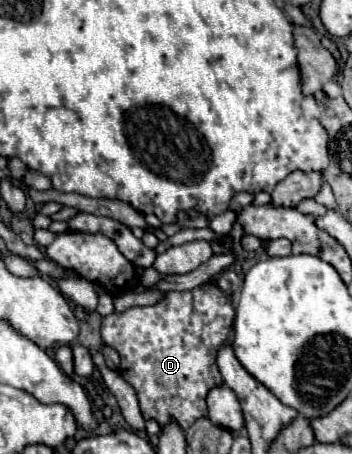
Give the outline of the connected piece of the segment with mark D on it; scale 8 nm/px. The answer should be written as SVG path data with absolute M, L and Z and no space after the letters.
M211 284L187 292L167 292L155 306L135 306L103 318L103 342L119 352L119 374L135 388L143 418L155 418L161 426L175 418L187 430L195 420L207 416L207 392L221 384L215 356L229 338L233 318L231 296Z

